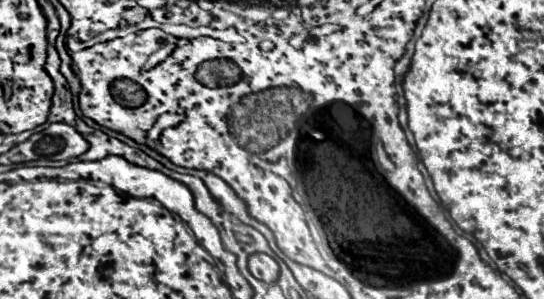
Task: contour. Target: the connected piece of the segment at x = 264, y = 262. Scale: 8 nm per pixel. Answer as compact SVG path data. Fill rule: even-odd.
M254 253L248 261L248 269L256 279L266 281L266 283L276 281L278 273L280 273L278 263L270 255L264 255L264 253Z

